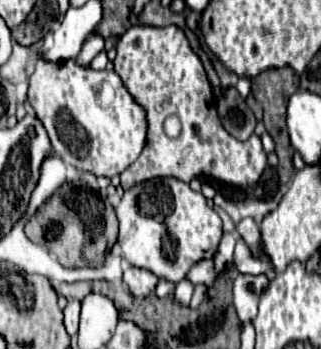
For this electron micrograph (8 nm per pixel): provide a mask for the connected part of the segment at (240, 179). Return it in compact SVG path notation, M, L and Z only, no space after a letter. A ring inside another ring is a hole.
M131 26L117 42L113 70L119 74L133 100L147 112L147 144L139 158L121 172L123 190L129 190L145 180L167 176L183 182L213 176L215 180L243 188L261 178L267 168L267 154L261 148L259 136L253 134L251 140L241 142L223 128L203 64L191 50L189 40L179 26ZM169 114L177 114L183 124L177 138L169 138L163 132L163 120Z

